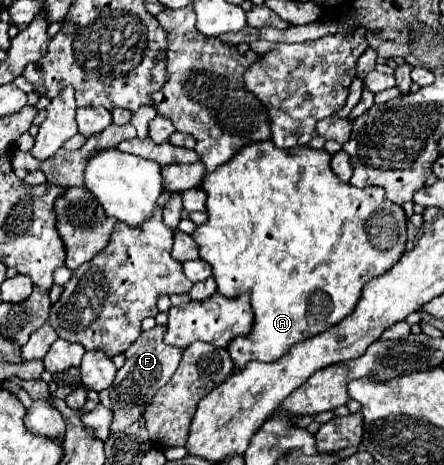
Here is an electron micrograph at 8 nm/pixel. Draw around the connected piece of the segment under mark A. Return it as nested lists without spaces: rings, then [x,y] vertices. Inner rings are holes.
[[[270,140],[250,142],[250,144],[242,146],[232,156],[232,160],[218,166],[212,174],[208,174],[202,180],[202,190],[208,196],[208,200],[206,200],[208,222],[198,226],[192,234],[192,238],[194,238],[194,242],[198,244],[198,250],[200,250],[200,260],[204,260],[212,266],[212,276],[218,284],[220,294],[224,294],[226,298],[248,294],[250,302],[252,302],[252,310],[256,314],[252,332],[248,336],[234,338],[228,346],[228,352],[232,354],[232,360],[234,360],[236,368],[244,368],[244,364],[250,362],[250,360],[274,362],[284,352],[288,352],[290,346],[298,344],[300,340],[306,340],[308,336],[320,334],[326,328],[330,328],[332,324],[338,324],[344,316],[352,314],[366,280],[370,280],[374,276],[380,276],[386,270],[390,270],[394,266],[394,262],[398,262],[400,256],[404,254],[404,246],[406,246],[406,214],[404,214],[404,208],[390,202],[384,196],[384,190],[380,190],[380,188],[354,188],[352,184],[340,182],[340,178],[330,168],[330,158],[332,156],[326,150],[314,150],[310,146],[296,146],[296,148],[290,148],[290,150],[280,150],[280,148],[272,146]]]

